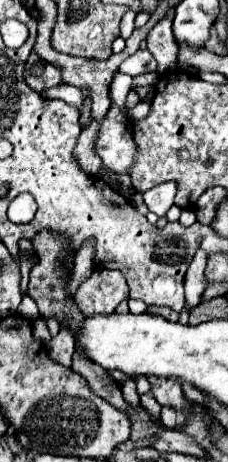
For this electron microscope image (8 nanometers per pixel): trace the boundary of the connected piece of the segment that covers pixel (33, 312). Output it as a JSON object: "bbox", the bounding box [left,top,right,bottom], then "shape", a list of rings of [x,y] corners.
{"bbox":[17,294,40,321],"shape":[[[27,294],[24,295],[21,303],[18,306],[17,314],[19,314],[19,316],[23,316],[23,318],[29,321],[37,320],[40,315],[36,303]]]}

